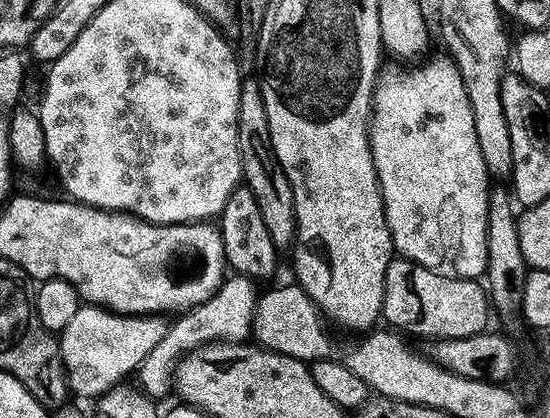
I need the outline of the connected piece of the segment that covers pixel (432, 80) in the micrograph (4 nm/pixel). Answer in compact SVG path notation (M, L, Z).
M443 55L433 60L425 59L409 67L412 68L409 72L404 69L407 67L396 62L389 68L388 65L381 67L376 78L376 92L372 96L368 137L393 249L403 259L412 260L426 270L459 280L476 280L487 270L490 173L482 158L482 150L478 150L474 114L470 110L470 98L466 98L462 74L451 55Z

